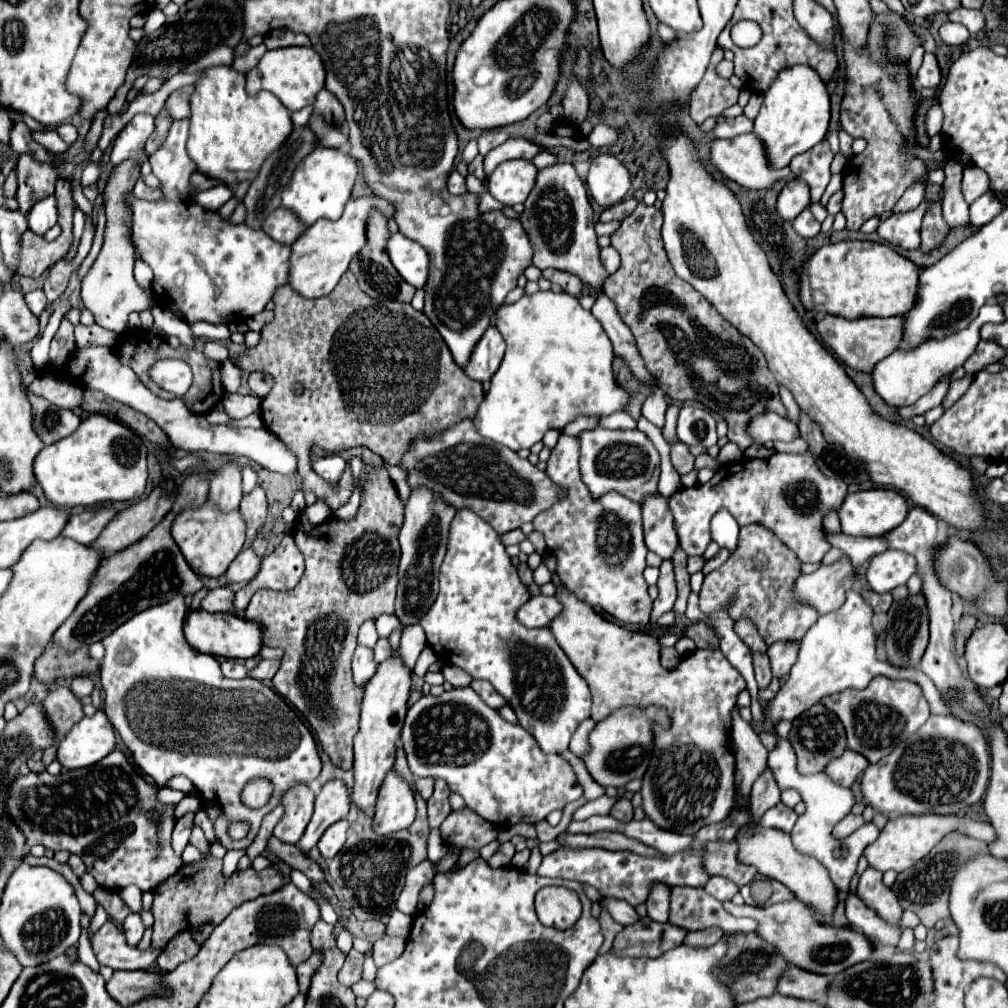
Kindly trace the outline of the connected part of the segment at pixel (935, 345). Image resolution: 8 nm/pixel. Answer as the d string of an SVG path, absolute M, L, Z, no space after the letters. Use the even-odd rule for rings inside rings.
M988 302L986 306L982 306L978 318L962 332L956 332L942 340L926 340L918 348L912 348L906 352L900 352L900 350L892 352L888 358L880 360L872 370L872 382L874 382L876 394L892 408L902 408L902 406L914 404L920 396L928 394L940 378L952 374L954 368L958 368L966 362L966 358L974 352L974 348L978 344L980 328L988 322L994 322L994 324L1004 322L1004 312L998 302Z

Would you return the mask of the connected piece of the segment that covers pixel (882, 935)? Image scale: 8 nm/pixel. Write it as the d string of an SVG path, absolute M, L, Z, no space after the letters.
M850 894L846 900L846 916L852 926L856 926L866 936L874 938L876 942L880 942L884 946L896 946L902 930L916 928L920 924L918 916L910 910L902 912L902 918L898 924L888 924L872 908L866 908L864 902L856 894Z

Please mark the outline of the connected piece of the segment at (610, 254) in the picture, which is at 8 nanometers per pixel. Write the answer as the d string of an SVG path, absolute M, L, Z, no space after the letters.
M612 246L602 248L600 256L602 256L602 262L604 262L604 266L606 266L606 270L608 270L610 274L620 268L620 256L618 256L618 252L616 252Z

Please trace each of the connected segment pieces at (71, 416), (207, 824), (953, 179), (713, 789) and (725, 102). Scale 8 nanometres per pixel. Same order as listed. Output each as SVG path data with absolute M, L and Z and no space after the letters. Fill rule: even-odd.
M28 392L28 400L32 404L34 430L44 440L44 444L54 444L66 436L70 436L80 426L80 416L72 410L62 410L40 396Z
M200 808L200 810L196 812L196 816L194 816L194 824L196 824L196 826L200 826L200 828L204 830L204 834L206 834L206 840L208 840L210 844L212 844L212 842L216 842L214 828L212 828L212 820L206 816L204 808Z
M950 160L946 162L944 166L944 202L942 202L942 210L944 210L944 220L952 226L952 228L958 228L958 226L964 226L968 222L968 204L962 196L962 190L960 190L960 182L962 182L962 166L956 162L956 160Z
M562 586L556 588L554 596L560 600L562 612L548 628L588 682L594 700L592 718L596 722L622 706L658 704L668 708L672 728L654 732L654 756L642 778L640 794L646 816L656 826L678 834L696 834L706 824L722 822L734 808L736 794L734 754L726 748L726 738L738 692L746 688L742 674L720 650L696 650L692 656L682 658L678 668L666 670L660 664L656 638L606 622Z
M716 46L704 78L700 80L698 88L694 88L692 92L690 116L696 124L702 124L710 116L718 116L722 110L738 102L740 90L716 74L716 64L722 60L722 54L724 54L722 48Z

